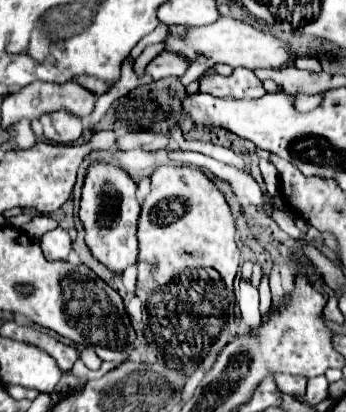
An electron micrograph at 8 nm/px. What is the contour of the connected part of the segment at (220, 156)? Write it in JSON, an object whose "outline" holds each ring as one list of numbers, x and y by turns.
{"outline":[[193,140,193,142,185,142,183,144,185,148,189,150,195,150,195,152,201,152,205,156,211,156,219,162,225,162,225,164,231,164,231,166,237,166,241,170,245,170,245,164,243,160,229,148,223,148,223,146,217,146,217,144,211,144,211,142,203,142,203,140]]}

